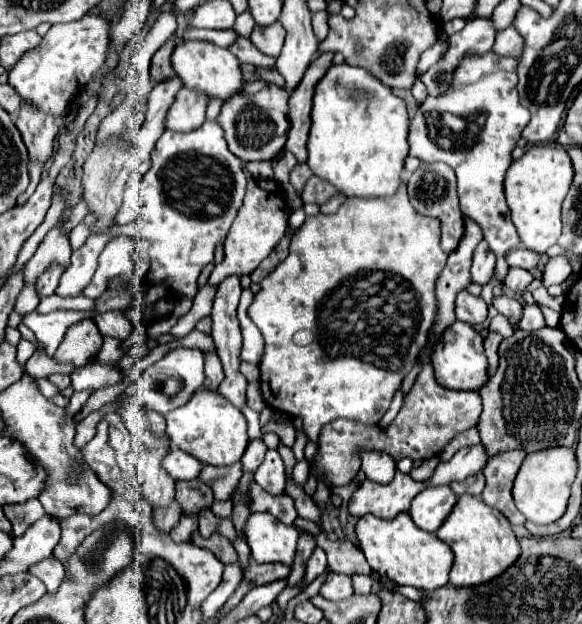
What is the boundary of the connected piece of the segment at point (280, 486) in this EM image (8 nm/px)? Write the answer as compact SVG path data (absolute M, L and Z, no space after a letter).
M269 449L263 463L255 471L255 481L263 487L269 489L269 493L283 493L285 489L285 467L283 459L277 449Z

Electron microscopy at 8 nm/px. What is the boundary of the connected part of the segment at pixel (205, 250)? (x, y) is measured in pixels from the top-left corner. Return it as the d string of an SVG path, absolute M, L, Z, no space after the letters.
M205 121L201 129L195 129L193 133L173 133L165 131L159 141L155 143L155 149L151 153L151 169L141 181L141 197L143 197L143 209L139 217L129 223L129 225L111 225L109 229L101 233L89 235L89 239L83 243L83 247L75 249L71 255L71 265L61 277L61 283L57 287L57 295L61 297L77 297L81 295L83 287L91 281L95 269L97 269L97 257L103 251L105 243L111 241L111 237L127 235L137 241L137 249L133 255L135 269L141 273L147 283L151 285L165 285L173 293L181 293L185 299L193 299L199 285L197 277L201 269L211 263L211 253L215 251L215 245L225 239L233 219L237 217L239 207L243 205L245 197L245 185L247 185L247 175L243 171L243 161L237 159L229 149L227 141L223 137L223 129L219 127L217 121Z

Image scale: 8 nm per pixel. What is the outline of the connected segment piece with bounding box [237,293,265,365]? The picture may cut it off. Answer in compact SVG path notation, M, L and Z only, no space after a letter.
M241 293L241 301L239 301L239 323L241 323L242 349L241 359L247 363L255 363L259 365L263 351L265 351L265 341L259 333L259 329L255 327L255 323L249 319L247 309L253 301L253 293Z

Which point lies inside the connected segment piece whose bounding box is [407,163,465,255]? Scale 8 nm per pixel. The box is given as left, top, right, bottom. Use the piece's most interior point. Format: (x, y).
(432, 191)

